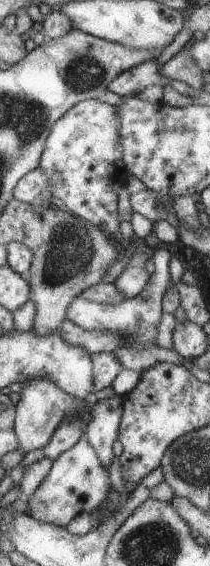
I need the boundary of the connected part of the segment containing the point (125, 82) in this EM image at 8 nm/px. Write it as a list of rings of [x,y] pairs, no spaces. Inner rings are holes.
[[[147,60],[118,76],[108,83],[107,91],[118,96],[134,96],[148,85],[159,85],[162,88],[170,88],[169,81],[159,75],[160,65],[154,60]]]

